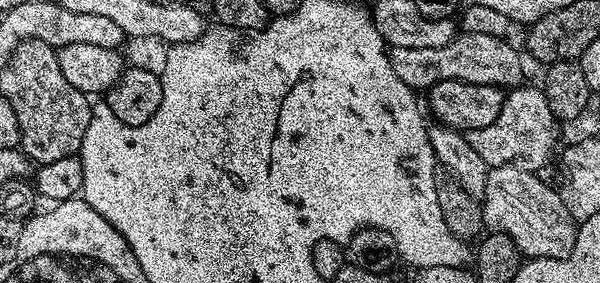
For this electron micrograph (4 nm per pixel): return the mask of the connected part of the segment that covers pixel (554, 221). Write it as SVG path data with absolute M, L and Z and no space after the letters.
M538 174L531 179L487 179L481 206L484 228L488 232L500 231L513 237L520 256L527 259L564 259L573 249L577 220L571 216L569 209L565 209L565 201L561 201L558 190L550 187Z

